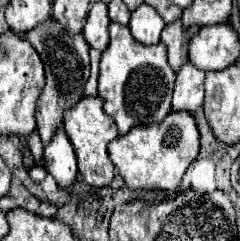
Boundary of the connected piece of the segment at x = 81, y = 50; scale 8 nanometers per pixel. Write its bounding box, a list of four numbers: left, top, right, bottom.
[22,18,88,144]

